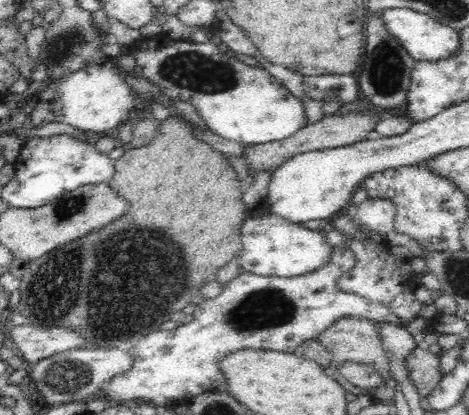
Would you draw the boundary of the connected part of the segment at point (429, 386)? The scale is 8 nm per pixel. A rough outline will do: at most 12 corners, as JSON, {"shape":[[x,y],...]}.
{"shape":[[426,346],[407,355],[409,378],[423,399],[443,375],[440,355]]}

